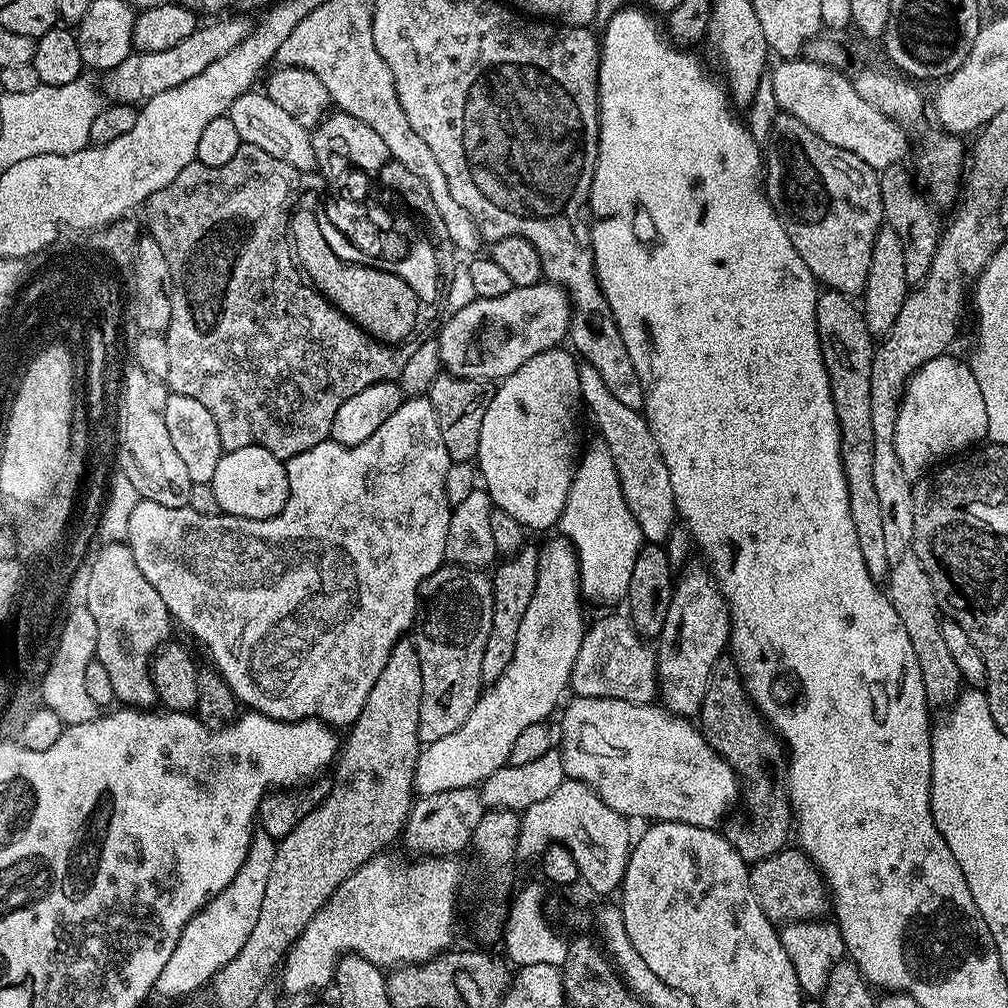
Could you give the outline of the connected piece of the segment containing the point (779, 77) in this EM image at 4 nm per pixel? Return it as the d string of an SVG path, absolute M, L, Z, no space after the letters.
M807 58L794 60L780 60L777 68L771 69L770 75L773 80L774 96L777 99L779 111L785 116L793 116L802 122L802 126L810 126L814 134L826 138L834 146L842 146L842 150L850 150L858 154L867 164L874 169L883 170L901 163L900 160L908 152L908 140L904 137L905 129L891 120L886 114L874 110L870 102L865 102L854 90L851 79L843 71L827 68L825 64L816 64Z

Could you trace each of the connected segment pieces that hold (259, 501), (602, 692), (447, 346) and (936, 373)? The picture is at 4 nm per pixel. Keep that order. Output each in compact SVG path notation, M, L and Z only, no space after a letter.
M246 446L221 455L210 491L221 513L240 516L243 520L265 520L277 516L286 506L288 470L285 461L270 454L270 450L262 450L262 446Z
M627 615L604 616L587 625L574 670L570 688L582 698L614 698L622 702L650 704L657 699L656 653L645 637L636 633L636 627Z
M539 282L525 288L512 287L502 298L477 298L447 319L438 335L443 371L467 380L499 382L539 352L565 343L570 305L557 284Z
M945 354L926 362L914 373L904 390L896 423L898 458L909 478L914 482L921 479L926 470L948 458L943 456L951 452L963 453L979 445L987 435L986 402L982 390L978 390L971 367L965 361L963 364L952 354Z

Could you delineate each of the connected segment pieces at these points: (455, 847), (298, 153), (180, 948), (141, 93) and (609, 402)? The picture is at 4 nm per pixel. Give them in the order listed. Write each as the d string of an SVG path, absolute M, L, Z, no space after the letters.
M459 788L458 790L442 790L438 794L420 796L408 811L408 821L404 823L402 844L417 857L447 856L455 857L456 852L466 849L472 843L474 830L478 830L478 822L482 822L485 814L484 801L476 788Z
M249 90L228 107L227 116L230 122L238 129L241 141L250 146L258 146L258 150L266 150L270 158L278 158L278 162L286 162L286 166L294 166L302 174L308 174L316 168L314 158L314 146L312 145L312 133L304 128L290 114L280 109L275 102L263 92Z
M253 835L252 845L246 854L246 862L242 862L242 870L238 870L234 882L230 882L227 890L221 892L219 896L211 897L196 916L190 918L190 922L186 922L178 938L178 946L174 946L174 954L170 954L170 962L166 962L166 966L162 966L162 974L158 974L158 982L154 989L157 997L160 995L168 1000L176 1000L179 996L188 996L191 992L198 991L203 984L205 987L212 976L218 974L218 970L222 970L222 966L226 966L226 962L230 962L230 958L234 958L234 954L238 954L242 946L246 946L246 938L250 938L250 933L254 931L254 922L258 922L258 910L262 910L262 897L266 895L270 866L274 866L276 846L277 841L266 835Z
M238 16L230 20L224 19L228 18L216 18L208 22L205 28L204 25L197 27L196 32L190 34L190 38L178 42L178 46L174 46L170 50L158 50L157 52L133 51L132 55L126 57L122 62L118 62L118 66L107 69L103 73L103 95L107 99L109 96L110 99L108 100L117 104L143 106L150 98L163 94L166 90L174 90L174 86L182 86L182 82L188 82L190 78L194 78L194 74L202 74L202 70L206 70L206 66L210 66L210 62L218 62L218 58L222 58L222 54L230 54L230 50L234 50L234 46L238 46L238 42L246 39L254 27L253 21L251 19L248 21L244 16Z
M584 366L580 368L580 399L592 411L596 419L599 439L610 450L610 458L614 470L620 479L622 494L630 514L634 514L634 522L638 522L641 537L647 543L663 545L670 530L677 527L678 517L674 506L674 494L670 490L670 476L660 457L658 446L648 429L640 412L630 410L630 406L622 406L610 390L606 390L606 382L598 375L598 370Z

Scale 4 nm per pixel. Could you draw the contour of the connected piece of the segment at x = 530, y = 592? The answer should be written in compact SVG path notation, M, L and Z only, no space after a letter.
M525 546L519 548L514 555L501 559L495 565L496 573L491 573L494 610L490 618L490 638L486 638L486 650L482 654L482 681L485 685L493 684L502 670L510 666L510 658L514 658L518 626L522 626L522 618L526 615L526 606L530 606L530 598L534 598L539 557L539 551L535 547Z

